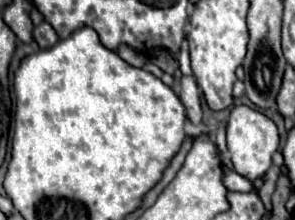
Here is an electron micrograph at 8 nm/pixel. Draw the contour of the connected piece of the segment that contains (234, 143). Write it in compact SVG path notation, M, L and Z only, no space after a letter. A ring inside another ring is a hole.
M237 105L231 109L229 121L227 121L227 149L229 149L233 169L239 175L247 179L261 177L271 167L271 157L277 151L277 147L279 147L277 125L269 117L265 117L263 113L247 105Z

